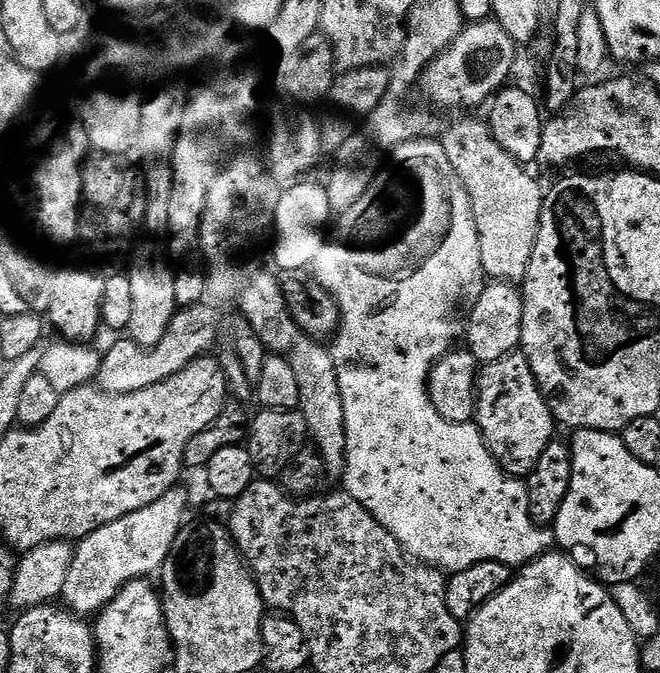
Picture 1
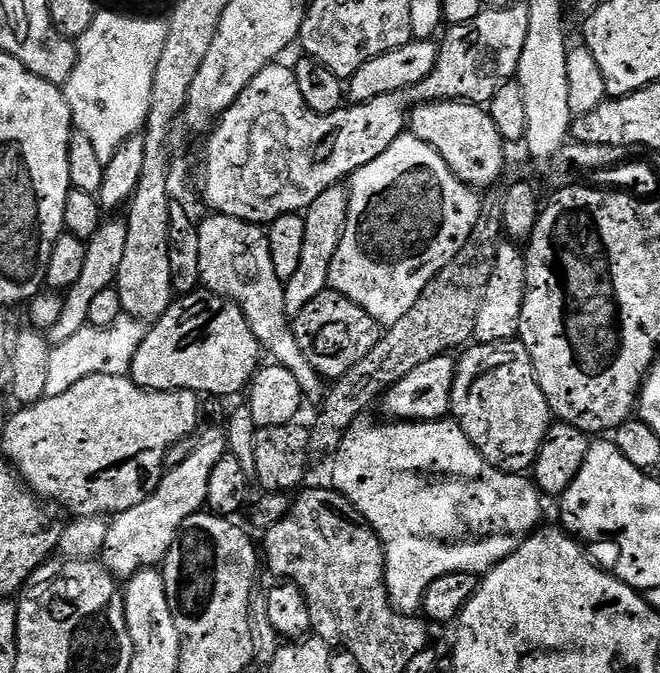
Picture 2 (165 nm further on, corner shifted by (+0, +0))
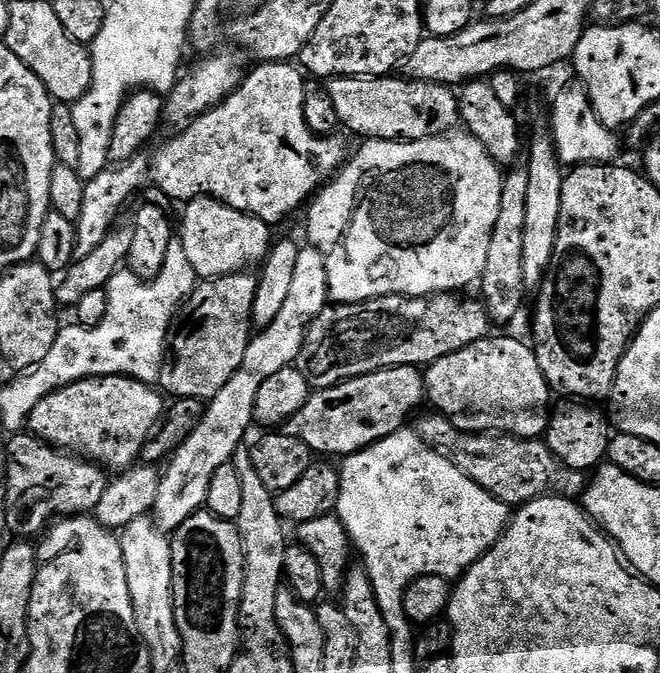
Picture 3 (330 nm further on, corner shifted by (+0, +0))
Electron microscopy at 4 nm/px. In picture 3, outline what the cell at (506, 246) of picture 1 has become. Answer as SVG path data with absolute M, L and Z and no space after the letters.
M389 74L374 77L342 76L329 79L327 85L341 125L345 129L348 127L359 138L425 140L428 136L451 133L461 123L457 93L446 84L422 82L400 74Z

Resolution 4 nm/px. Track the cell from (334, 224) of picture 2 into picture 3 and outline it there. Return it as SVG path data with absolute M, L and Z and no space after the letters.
M311 246L301 247L291 289L282 310L271 324L253 335L252 341L248 343L246 358L242 358L242 366L238 366L234 378L230 378L230 382L226 382L226 386L222 386L222 390L218 390L218 394L207 401L202 422L198 422L198 430L194 430L194 434L186 438L184 445L174 453L170 463L163 469L154 519L165 533L175 532L182 526L182 522L186 522L205 507L214 470L231 461L237 448L245 443L244 435L247 434L248 427L253 427L254 398L258 398L262 382L278 374L278 370L295 365L308 327L329 303L328 257Z

